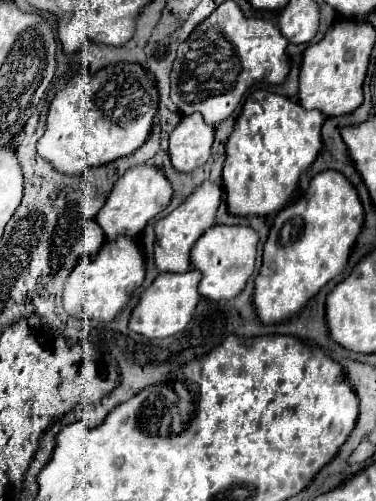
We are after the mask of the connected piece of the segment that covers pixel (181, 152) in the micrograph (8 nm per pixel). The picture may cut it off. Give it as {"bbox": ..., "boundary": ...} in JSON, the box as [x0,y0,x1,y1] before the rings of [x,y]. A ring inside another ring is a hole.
{"bbox":[168,114,214,172],"boundary":[[[202,114],[184,116],[180,120],[180,124],[174,128],[174,132],[170,134],[168,154],[170,154],[170,162],[172,162],[174,170],[176,172],[192,172],[196,166],[202,166],[210,156],[212,142],[214,142],[214,128],[202,120]]]}

